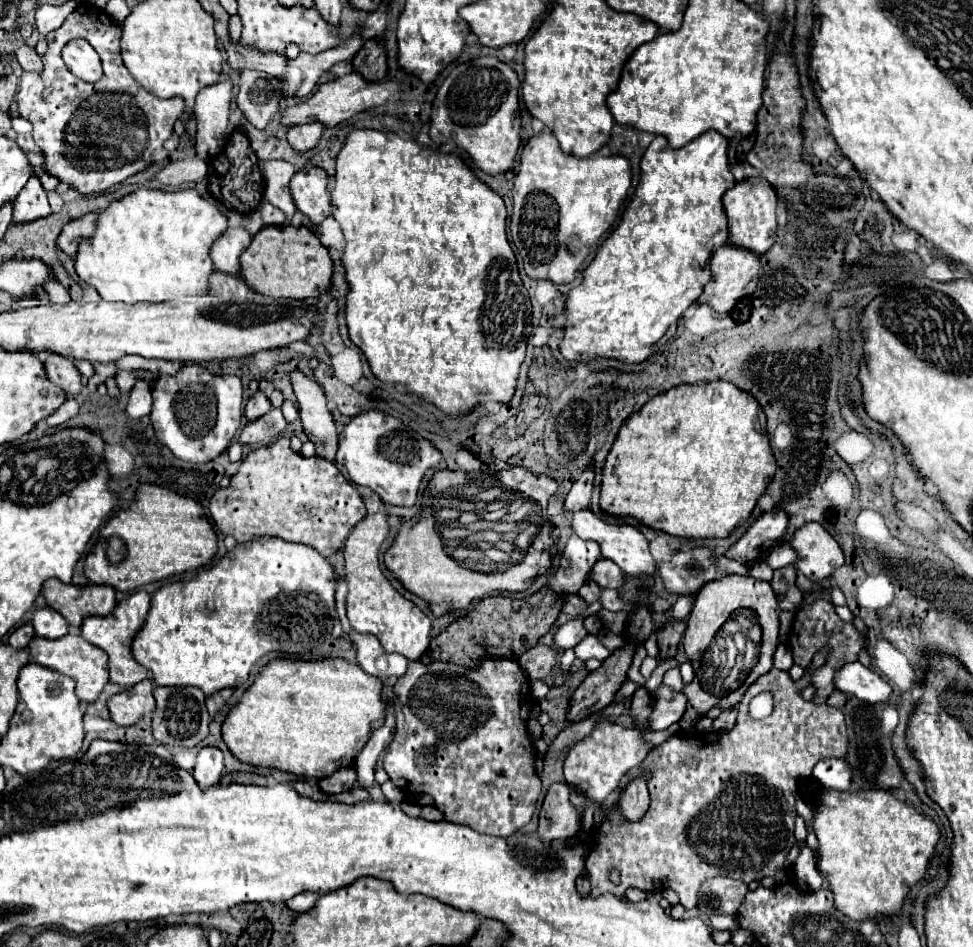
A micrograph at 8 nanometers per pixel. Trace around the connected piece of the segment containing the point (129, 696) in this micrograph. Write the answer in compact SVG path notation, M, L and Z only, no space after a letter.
M145 678L141 684L113 696L109 700L111 720L119 726L133 726L139 722L147 712L153 712L155 700L153 700L153 680Z

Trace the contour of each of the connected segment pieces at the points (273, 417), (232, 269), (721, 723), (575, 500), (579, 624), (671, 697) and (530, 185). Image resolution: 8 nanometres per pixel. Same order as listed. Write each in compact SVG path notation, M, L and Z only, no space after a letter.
M271 408L265 416L247 422L247 426L241 430L239 442L241 444L273 444L277 438L281 438L287 430L287 420L281 414L281 408Z
M229 228L211 246L211 258L213 258L215 268L221 272L227 272L231 276L237 274L241 278L239 256L241 256L241 252L245 252L245 248L251 244L251 240L253 240L253 236L245 228Z
M737 708L723 710L723 712L715 718L713 726L715 726L715 730L719 730L719 732L723 732L723 730L733 730L735 720L737 720Z
M591 462L587 466L587 470L583 470L583 476L573 484L571 492L567 494L567 498L565 498L567 510L581 510L581 508L589 506L591 492L593 492L593 478L595 478L595 468Z
M593 602L591 604L591 612L585 612L581 618L563 624L557 630L557 634L555 634L555 646L559 650L567 650L567 648L573 648L575 644L579 644L585 636L589 636L589 632L583 628L583 618L589 616L589 614L597 614L599 610L601 610L601 604L599 602Z
M661 684L655 692L653 692L653 714L649 718L649 730L665 730L671 724L679 722L685 708L687 708L687 700L683 692L675 692L669 686Z
M543 130L531 136L521 154L521 168L513 182L513 216L511 216L511 238L517 254L525 262L525 272L535 280L551 280L555 284L567 284L575 278L579 266L595 246L613 226L619 216L627 192L631 188L631 160L627 156L591 156L577 158L573 154L561 152L553 132Z

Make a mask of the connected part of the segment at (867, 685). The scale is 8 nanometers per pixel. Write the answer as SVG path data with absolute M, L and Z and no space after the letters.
M849 662L839 670L835 674L835 688L873 704L887 702L893 694L893 688L879 676L879 672L861 662Z

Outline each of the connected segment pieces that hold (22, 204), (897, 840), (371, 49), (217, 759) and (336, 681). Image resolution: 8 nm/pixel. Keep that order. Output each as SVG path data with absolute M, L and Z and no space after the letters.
M33 174L25 188L19 192L15 198L15 208L13 208L13 222L31 222L41 216L49 216L51 206L47 200L47 192L41 186L41 180Z
M825 790L819 798L813 828L819 840L817 868L831 884L835 908L851 920L877 920L899 916L909 896L909 886L927 878L929 864L935 856L935 846L941 838L941 832L933 820L921 816L915 808L897 800L887 790L863 790L859 794Z
M371 38L363 48L353 56L353 70L365 76L369 82L383 80L387 74L387 54L385 42L381 38Z
M203 746L197 754L197 764L193 776L201 784L201 788L209 788L221 780L223 772L223 752L215 746Z
M343 658L273 660L257 674L255 684L227 714L223 722L223 740L239 760L253 766L325 778L357 758L369 736L385 722L385 714L387 702L383 700L383 680L369 676L359 664L351 664Z

